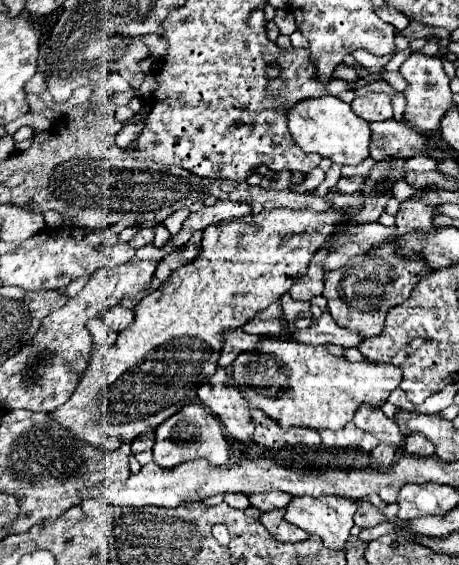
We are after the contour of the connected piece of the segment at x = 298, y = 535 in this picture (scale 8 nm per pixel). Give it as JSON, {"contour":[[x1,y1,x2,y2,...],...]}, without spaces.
{"contour":[[273,510,273,512,265,512,261,516,261,524,271,532,271,536,279,542,303,542,309,538,307,532,303,532,301,528,289,524,285,518,283,510]]}

